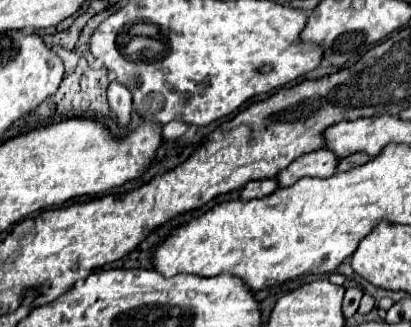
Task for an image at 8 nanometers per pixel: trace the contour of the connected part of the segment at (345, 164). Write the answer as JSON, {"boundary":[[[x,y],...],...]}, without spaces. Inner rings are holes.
{"boundary":[[[353,153],[353,155],[345,157],[345,159],[341,159],[339,165],[337,165],[337,169],[339,169],[339,171],[349,171],[349,169],[353,169],[353,167],[357,167],[357,165],[367,163],[369,159],[371,159],[371,157],[367,157],[365,153]]]}

